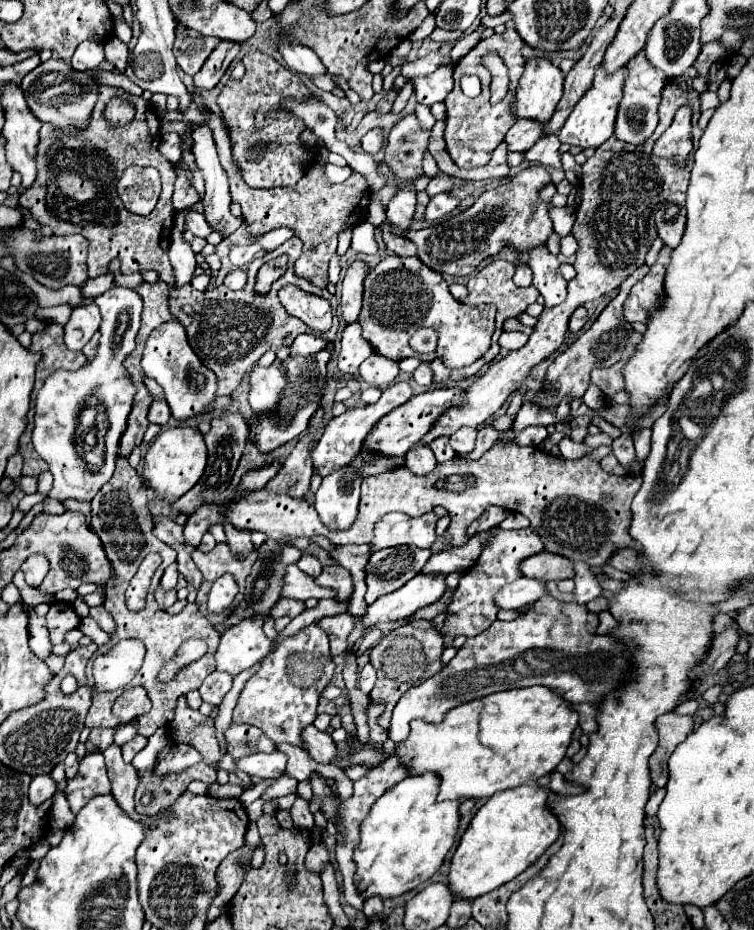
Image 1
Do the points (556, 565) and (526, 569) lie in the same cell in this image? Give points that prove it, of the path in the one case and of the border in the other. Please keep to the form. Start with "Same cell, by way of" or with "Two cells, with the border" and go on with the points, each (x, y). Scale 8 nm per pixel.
Same cell, by way of (541, 569)

